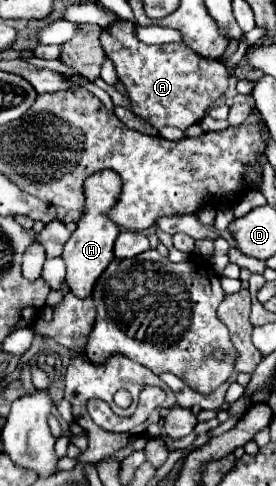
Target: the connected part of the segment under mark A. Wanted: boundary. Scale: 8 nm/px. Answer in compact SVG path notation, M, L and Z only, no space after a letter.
M126 20L114 22L110 28L102 30L100 42L116 66L118 80L126 86L130 110L150 122L154 128L176 126L180 130L190 128L200 122L212 102L220 98L228 88L228 70L220 60L210 60L196 56L184 44L142 44L134 34L134 24Z

